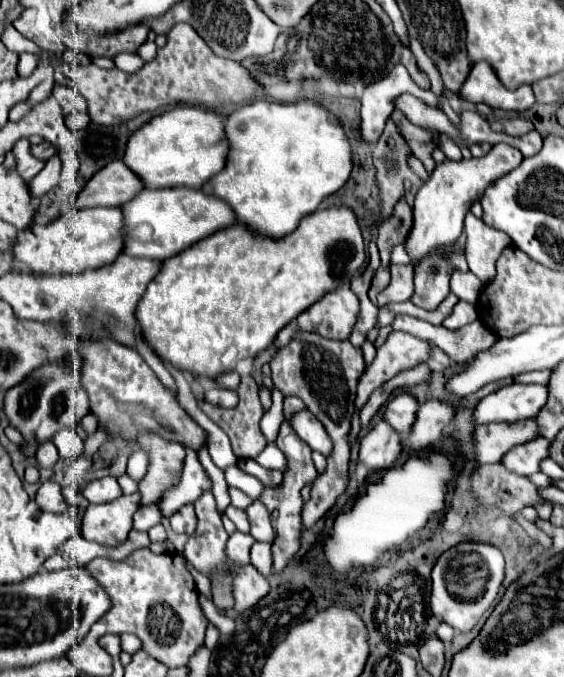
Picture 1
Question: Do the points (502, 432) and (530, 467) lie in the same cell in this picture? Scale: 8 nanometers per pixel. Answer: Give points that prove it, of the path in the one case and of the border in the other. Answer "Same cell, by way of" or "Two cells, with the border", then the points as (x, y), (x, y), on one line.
Two cells, with the border (500, 463), (502, 461), (502, 454), (510, 451), (515, 445), (520, 445), (522, 442), (527, 442), (540, 436)

